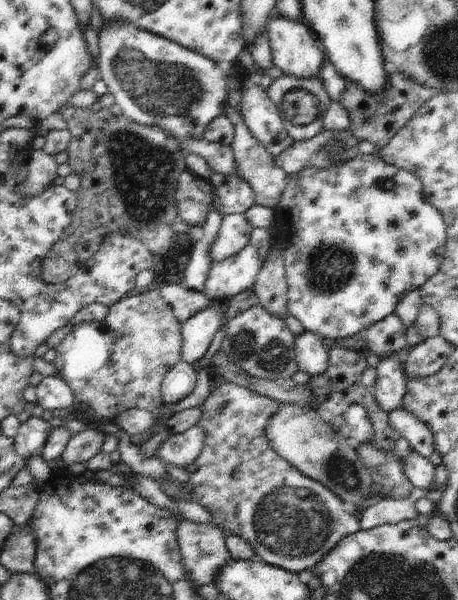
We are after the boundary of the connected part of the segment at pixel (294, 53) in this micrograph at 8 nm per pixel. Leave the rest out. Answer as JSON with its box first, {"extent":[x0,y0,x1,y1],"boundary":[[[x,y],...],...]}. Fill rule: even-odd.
{"extent":[267,18,325,78],"boundary":[[[273,18],[267,34],[273,66],[283,70],[283,76],[319,78],[325,54],[305,22]]]}

